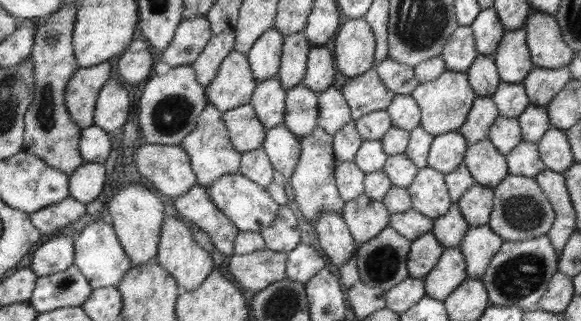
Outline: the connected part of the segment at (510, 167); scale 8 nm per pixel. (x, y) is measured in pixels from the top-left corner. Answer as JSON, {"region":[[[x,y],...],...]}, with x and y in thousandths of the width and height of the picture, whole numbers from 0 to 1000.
{"region":[[[897,436],[867,492],[873,542],[917,555],[938,526],[928,495],[923,445]]]}

